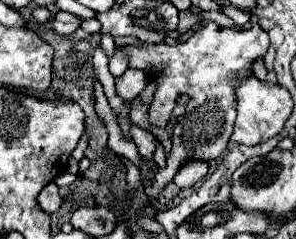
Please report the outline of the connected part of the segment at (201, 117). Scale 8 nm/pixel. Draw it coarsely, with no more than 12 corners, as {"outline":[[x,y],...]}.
{"outline":[[203,24],[177,46],[127,46],[159,80],[151,110],[187,94],[157,196],[187,158],[229,144],[235,86],[265,58],[269,34]]}

